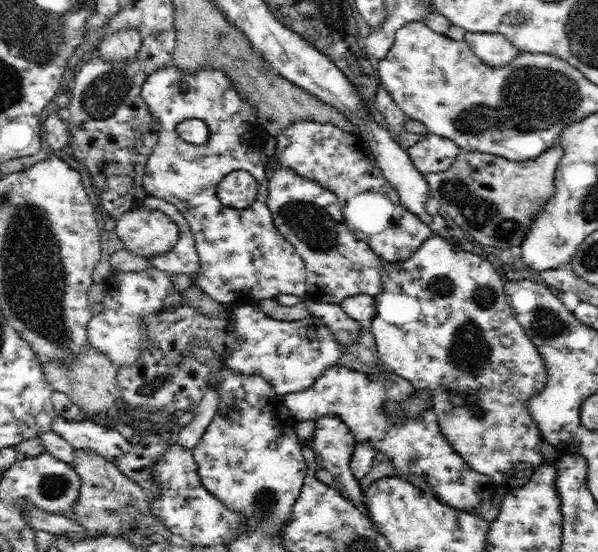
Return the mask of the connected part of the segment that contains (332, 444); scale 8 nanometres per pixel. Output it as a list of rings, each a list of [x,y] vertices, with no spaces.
[[[321,417],[314,422],[315,429],[310,440],[312,448],[321,456],[323,465],[333,475],[334,487],[349,502],[353,502],[364,514],[364,492],[350,468],[356,439],[341,417]]]

